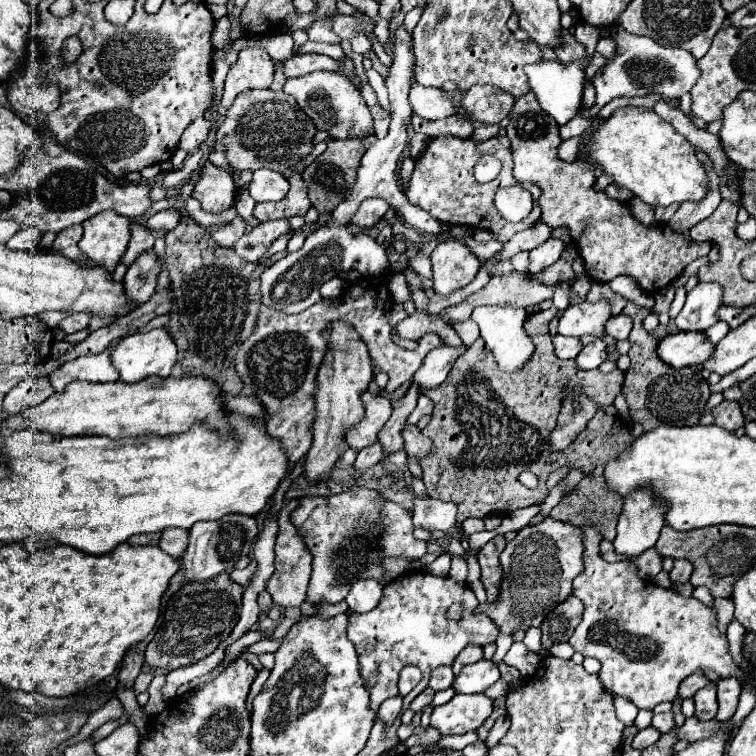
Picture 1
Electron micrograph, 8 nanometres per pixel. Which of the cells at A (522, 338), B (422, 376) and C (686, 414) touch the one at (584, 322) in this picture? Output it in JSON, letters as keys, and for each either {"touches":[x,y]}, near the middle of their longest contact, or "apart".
{"A":"apart","B":"apart","C":{"touches":[607,299]}}

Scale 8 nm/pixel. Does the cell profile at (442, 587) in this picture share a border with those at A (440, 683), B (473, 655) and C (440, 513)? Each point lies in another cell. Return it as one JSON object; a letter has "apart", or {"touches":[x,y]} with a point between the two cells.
{"A":{"touches":[433,668]},"B":{"touches":[463,648]},"C":"apart"}

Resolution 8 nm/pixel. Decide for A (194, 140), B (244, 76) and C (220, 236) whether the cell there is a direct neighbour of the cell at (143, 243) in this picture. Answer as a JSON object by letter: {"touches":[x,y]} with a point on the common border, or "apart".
{"A":"apart","B":"apart","C":"apart"}

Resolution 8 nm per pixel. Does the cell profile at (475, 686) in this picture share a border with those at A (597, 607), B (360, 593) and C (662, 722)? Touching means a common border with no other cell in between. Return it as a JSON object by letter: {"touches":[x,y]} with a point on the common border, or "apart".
{"A":"apart","B":"apart","C":"apart"}

